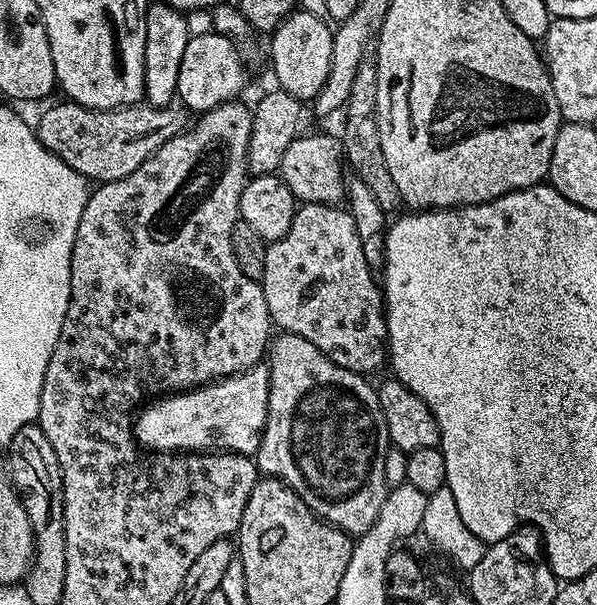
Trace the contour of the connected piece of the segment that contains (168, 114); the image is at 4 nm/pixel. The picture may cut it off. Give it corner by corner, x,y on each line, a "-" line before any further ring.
64,100
64,105
51,105
39,117
39,125
34,126
35,134
41,139
41,143
53,155
57,155
66,165
73,167
82,177
86,177
95,183
104,181
116,181
141,167
162,145
169,143
184,129
188,128
188,114
182,108
160,107
146,103
123,105
120,109
87,109
84,105
77,105
74,101

